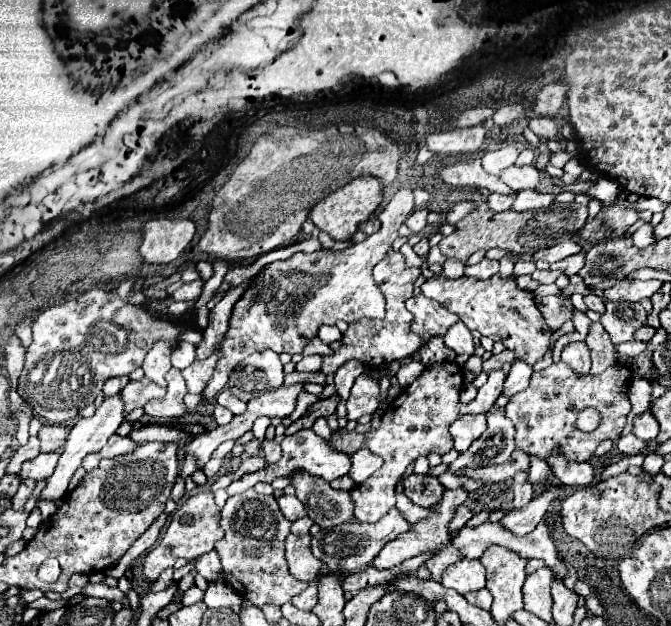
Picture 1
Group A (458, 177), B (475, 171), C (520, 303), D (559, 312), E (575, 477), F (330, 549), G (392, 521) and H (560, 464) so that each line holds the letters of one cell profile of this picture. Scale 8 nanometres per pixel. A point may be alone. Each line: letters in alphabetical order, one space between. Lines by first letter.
A B
C
D
E H
F G

